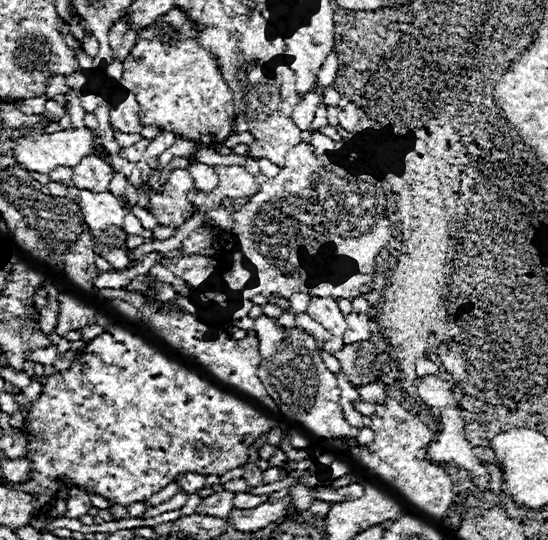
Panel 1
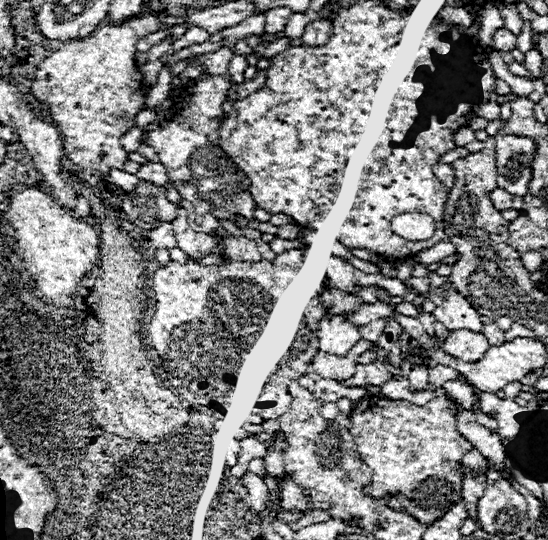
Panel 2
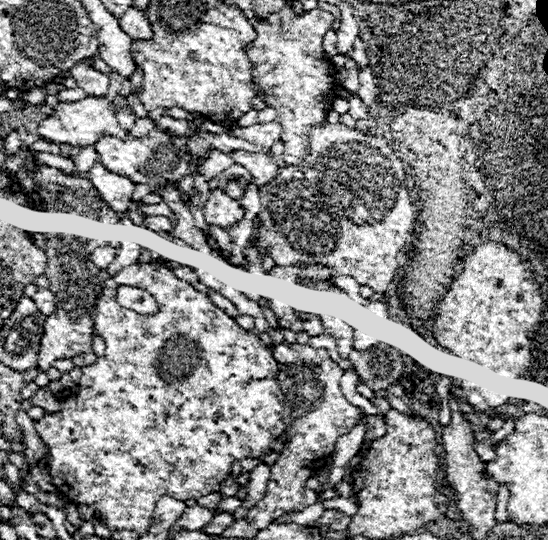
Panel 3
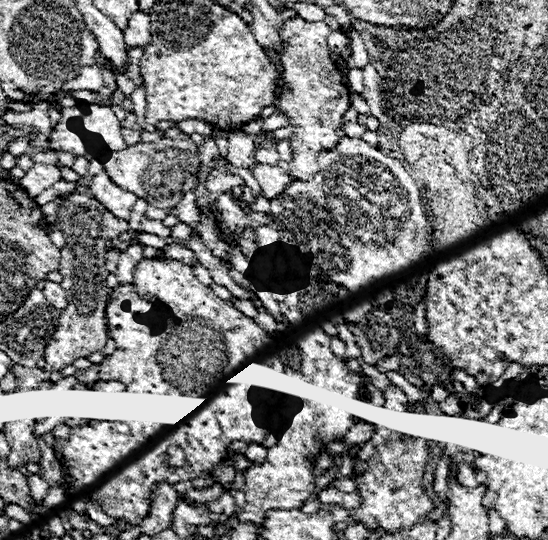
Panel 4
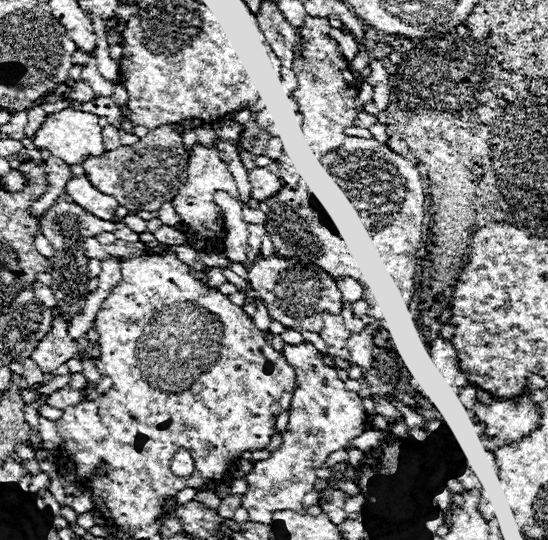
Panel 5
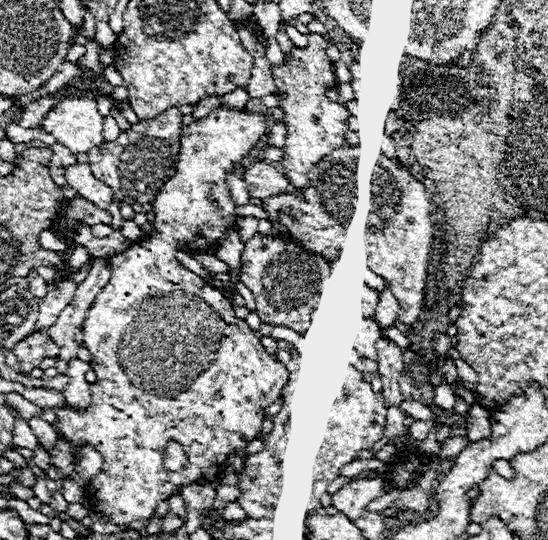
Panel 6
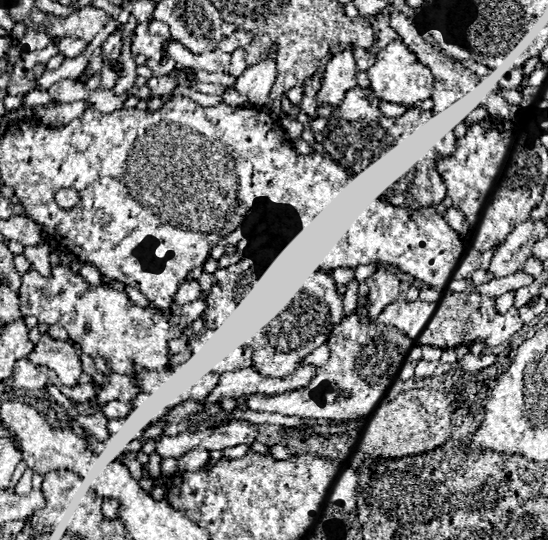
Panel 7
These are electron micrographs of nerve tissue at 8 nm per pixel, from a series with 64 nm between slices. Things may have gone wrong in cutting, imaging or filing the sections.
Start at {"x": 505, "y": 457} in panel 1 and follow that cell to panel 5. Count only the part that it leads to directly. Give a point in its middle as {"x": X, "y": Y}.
{"x": 547, "y": 479}

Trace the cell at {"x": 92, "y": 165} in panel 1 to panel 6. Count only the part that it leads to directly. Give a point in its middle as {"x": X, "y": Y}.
{"x": 136, "y": 168}

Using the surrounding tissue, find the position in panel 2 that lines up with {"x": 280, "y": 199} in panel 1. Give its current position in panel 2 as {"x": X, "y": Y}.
{"x": 291, "y": 357}

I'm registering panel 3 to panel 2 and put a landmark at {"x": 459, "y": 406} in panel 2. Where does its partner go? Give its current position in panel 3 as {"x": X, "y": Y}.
{"x": 131, "y": 93}

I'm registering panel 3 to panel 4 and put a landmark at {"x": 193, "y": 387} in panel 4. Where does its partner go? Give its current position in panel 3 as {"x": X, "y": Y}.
{"x": 176, "y": 393}

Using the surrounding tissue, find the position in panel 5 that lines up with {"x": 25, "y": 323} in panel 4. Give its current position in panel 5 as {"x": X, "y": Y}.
{"x": 15, "y": 324}

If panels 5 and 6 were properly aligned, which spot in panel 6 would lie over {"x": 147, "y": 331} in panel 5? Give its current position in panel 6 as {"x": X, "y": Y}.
{"x": 137, "y": 328}

